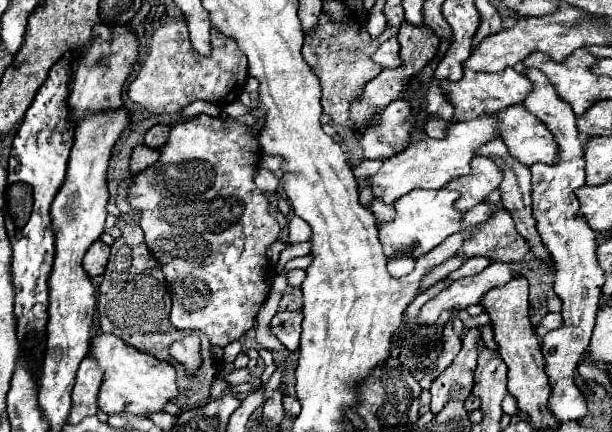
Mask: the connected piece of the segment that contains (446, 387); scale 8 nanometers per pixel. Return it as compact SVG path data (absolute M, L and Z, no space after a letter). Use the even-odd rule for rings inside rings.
M453 319L454 331L462 338L462 350L454 358L454 362L434 380L430 386L432 394L432 412L440 412L442 406L450 398L462 398L466 400L472 386L474 386L474 370L476 370L476 358L478 358L478 348L482 342L480 328L466 329L462 321Z

